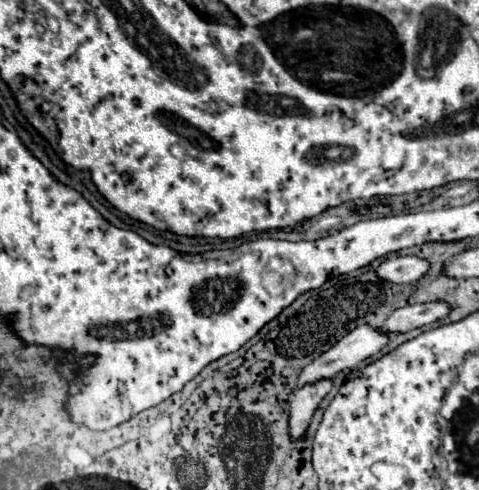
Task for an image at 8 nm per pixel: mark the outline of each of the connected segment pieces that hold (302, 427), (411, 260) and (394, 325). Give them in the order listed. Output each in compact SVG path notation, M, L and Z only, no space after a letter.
M325 378L325 380L313 382L313 384L305 384L295 392L293 402L291 402L291 416L289 416L293 440L301 438L305 434L313 412L317 410L319 402L323 400L325 394L329 394L331 388L333 388L333 378Z
M397 256L391 260L385 260L379 268L377 274L393 284L411 284L417 282L421 276L429 272L429 262L419 256Z
M427 302L427 304L413 304L395 310L379 328L383 332L399 334L409 332L413 328L421 328L427 324L433 324L441 318L445 318L451 312L451 306L447 302Z

